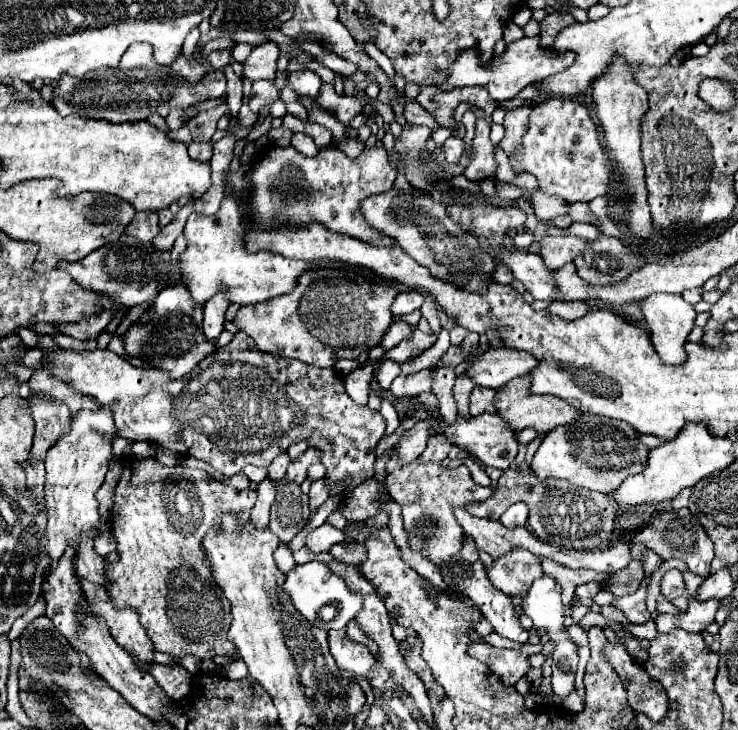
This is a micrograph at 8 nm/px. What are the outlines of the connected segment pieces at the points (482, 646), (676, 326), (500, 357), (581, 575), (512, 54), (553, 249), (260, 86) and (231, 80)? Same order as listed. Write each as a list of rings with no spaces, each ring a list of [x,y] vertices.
[[[480,641],[470,643],[470,649],[468,649],[472,657],[484,661],[492,671],[496,671],[500,681],[504,681],[506,685],[516,685],[516,681],[522,679],[524,673],[530,669],[528,655],[540,653],[540,651],[542,651],[542,645],[522,645],[518,651],[512,651],[512,649],[498,649]]]
[[[656,293],[656,295],[648,295],[642,301],[642,313],[644,319],[648,323],[650,335],[652,335],[652,343],[660,355],[660,359],[664,359],[664,363],[668,365],[680,365],[686,361],[686,351],[684,345],[688,343],[686,337],[690,333],[690,329],[694,327],[694,319],[696,319],[696,311],[690,303],[686,303],[682,299],[682,295],[668,295],[668,293]]]
[[[490,347],[480,355],[468,355],[464,361],[470,363],[464,375],[470,377],[474,385],[492,389],[498,389],[510,379],[526,375],[532,367],[536,367],[536,359],[532,355],[508,347]]]
[[[540,559],[540,563],[544,567],[544,573],[560,583],[560,587],[562,587],[562,601],[564,601],[566,607],[572,603],[574,589],[580,583],[598,581],[598,583],[604,585],[604,581],[608,579],[606,573],[596,573],[596,571],[588,571],[588,569],[576,569],[574,571],[574,569],[568,569],[564,565],[558,565],[558,563],[552,563],[552,561],[546,561],[546,559]]]
[[[524,37],[520,41],[514,41],[506,47],[506,51],[500,57],[492,57],[488,63],[484,63],[476,49],[464,49],[456,57],[456,61],[450,67],[450,79],[444,81],[440,87],[444,91],[450,91],[454,87],[484,87],[488,89],[490,97],[496,101],[512,99],[518,95],[526,85],[536,83],[538,79],[546,79],[558,71],[564,71],[572,65],[572,53],[550,53],[548,49],[538,47],[538,37]]]
[[[546,235],[540,239],[538,255],[544,259],[544,265],[550,269],[558,269],[574,259],[578,253],[586,249],[586,239],[574,235]]]
[[[254,81],[252,83],[252,91],[254,91],[254,97],[248,101],[250,109],[252,111],[260,111],[260,107],[264,105],[272,105],[276,99],[280,99],[280,91],[274,87],[274,81]]]
[[[230,65],[224,67],[224,73],[226,73],[226,79],[228,79],[228,99],[226,99],[226,103],[232,111],[232,117],[236,117],[240,107],[242,107],[242,97],[244,97],[242,95],[242,79],[232,71]]]

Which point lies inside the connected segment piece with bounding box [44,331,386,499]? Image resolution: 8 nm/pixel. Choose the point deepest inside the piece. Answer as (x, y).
(239, 406)

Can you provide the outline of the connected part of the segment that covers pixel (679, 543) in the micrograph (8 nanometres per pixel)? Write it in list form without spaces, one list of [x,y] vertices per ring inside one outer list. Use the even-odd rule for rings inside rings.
[[[664,513],[656,519],[652,519],[642,531],[638,531],[630,543],[640,543],[648,549],[652,549],[654,553],[658,553],[662,559],[682,559],[690,571],[694,571],[696,575],[700,577],[708,577],[710,573],[710,563],[714,559],[714,547],[712,547],[712,541],[708,539],[706,531],[700,527],[700,523],[694,519],[694,517],[686,517],[686,519],[678,519],[676,521],[664,521]],[[662,531],[666,535],[662,535]],[[672,533],[672,535],[670,535]]]

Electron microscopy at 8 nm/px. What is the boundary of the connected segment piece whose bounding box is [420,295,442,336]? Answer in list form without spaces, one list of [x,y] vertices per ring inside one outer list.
[[[426,295],[424,305],[422,305],[420,311],[422,311],[422,317],[428,321],[432,328],[432,333],[437,336],[440,335],[442,327],[439,320],[439,305],[436,305],[436,301],[434,301],[430,295]]]

